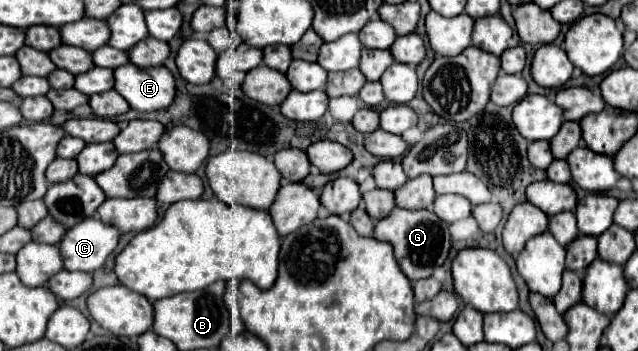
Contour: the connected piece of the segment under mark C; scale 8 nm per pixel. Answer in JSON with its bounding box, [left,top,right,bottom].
[59,218,119,272]

